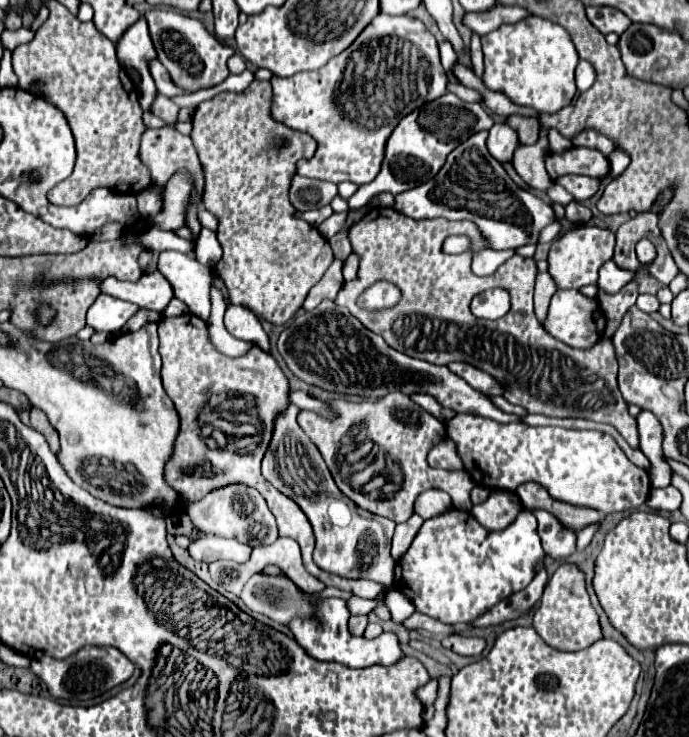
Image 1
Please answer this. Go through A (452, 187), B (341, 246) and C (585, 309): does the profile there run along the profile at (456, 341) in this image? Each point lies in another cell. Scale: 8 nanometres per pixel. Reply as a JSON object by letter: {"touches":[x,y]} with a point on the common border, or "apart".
{"A":{"touches":[445,219]},"B":{"touches":[349,240]},"C":{"touches":[568,344]}}

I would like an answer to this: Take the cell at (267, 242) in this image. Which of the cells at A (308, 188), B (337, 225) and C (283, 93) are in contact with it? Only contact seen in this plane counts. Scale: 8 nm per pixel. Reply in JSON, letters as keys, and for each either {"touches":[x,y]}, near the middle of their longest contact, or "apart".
{"A":{"touches":[289,186]},"B":{"touches":[320,233]},"C":{"touches":[291,128]}}

